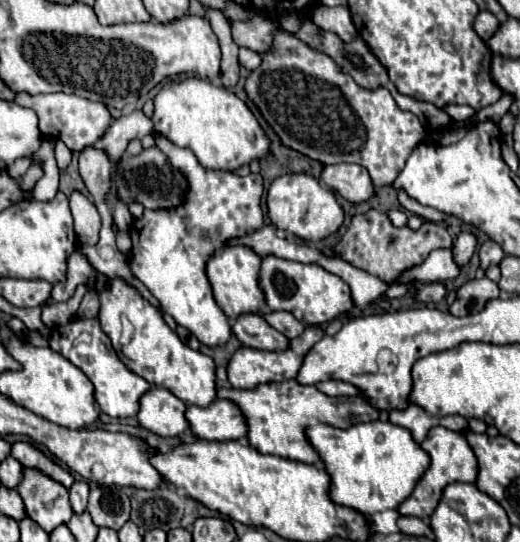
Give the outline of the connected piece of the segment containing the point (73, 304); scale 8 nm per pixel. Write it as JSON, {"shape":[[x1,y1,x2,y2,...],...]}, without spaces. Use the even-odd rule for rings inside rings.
{"shape":[[79,285,77,291,75,291,75,295,73,295,67,303,53,303,53,301,47,303,47,305,43,307,43,313,41,313,43,323,45,323,47,327,51,327,51,329,69,323,69,319,75,317,77,309,79,309,79,303,81,303,81,299,83,299,83,295,85,295,87,291,89,291,89,287]]}

